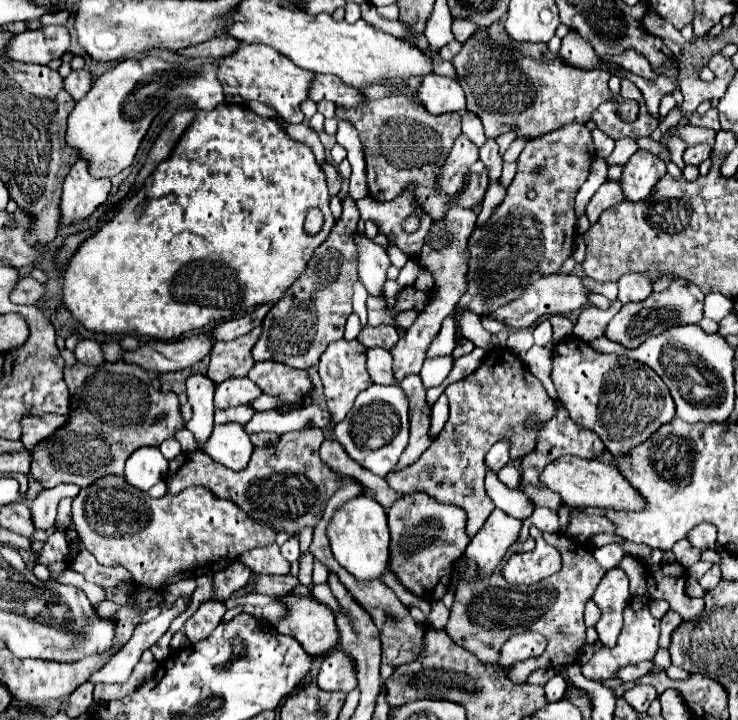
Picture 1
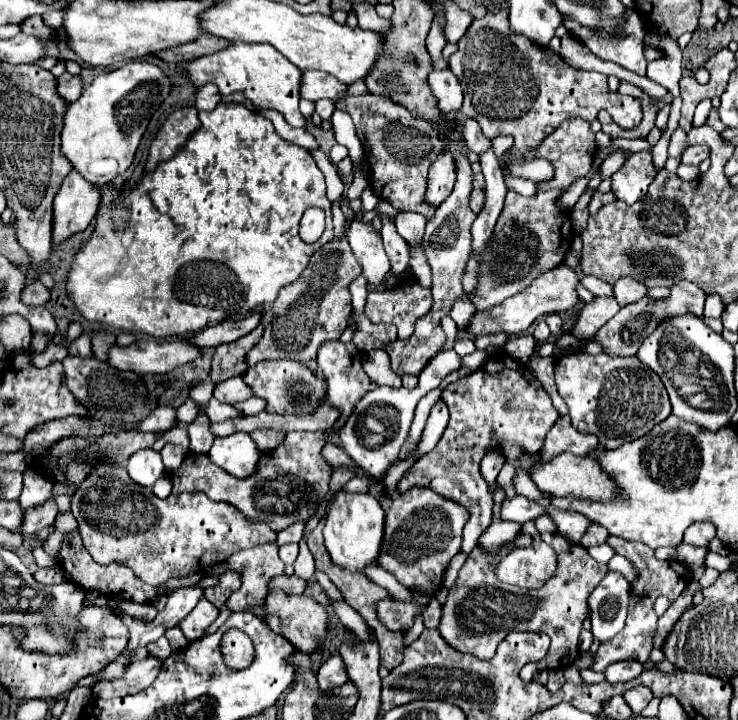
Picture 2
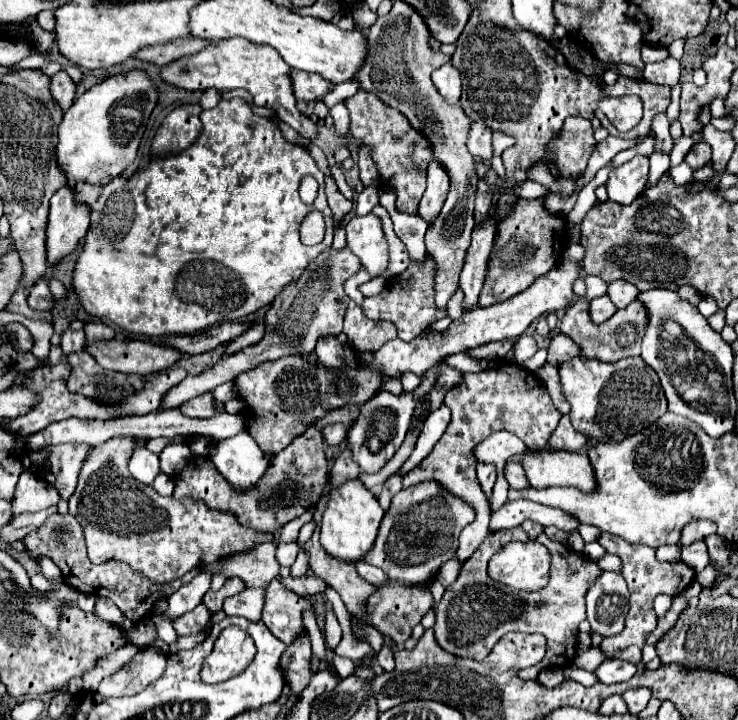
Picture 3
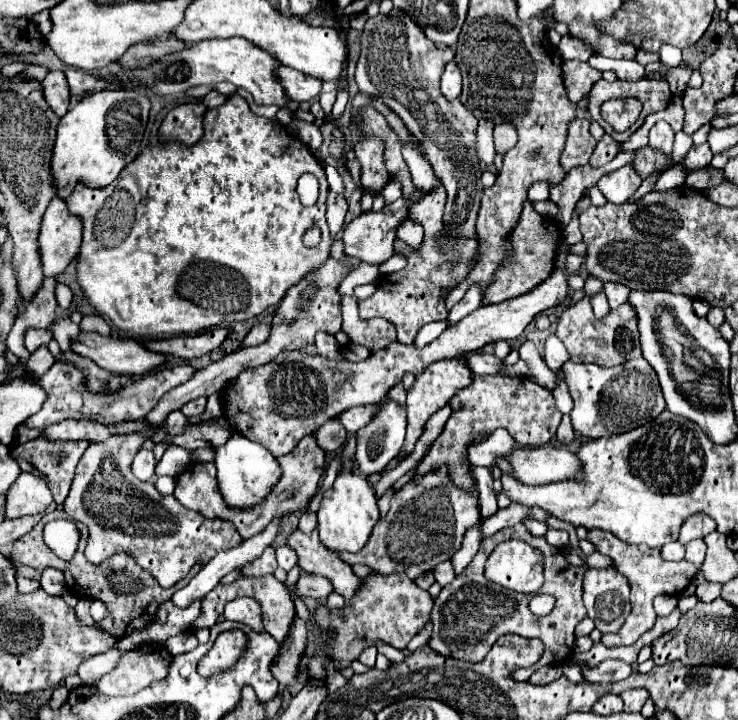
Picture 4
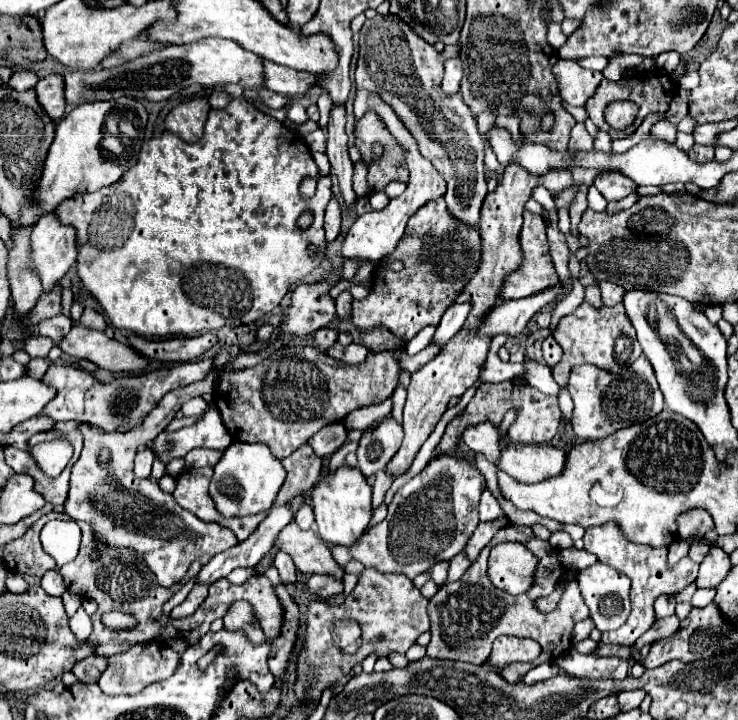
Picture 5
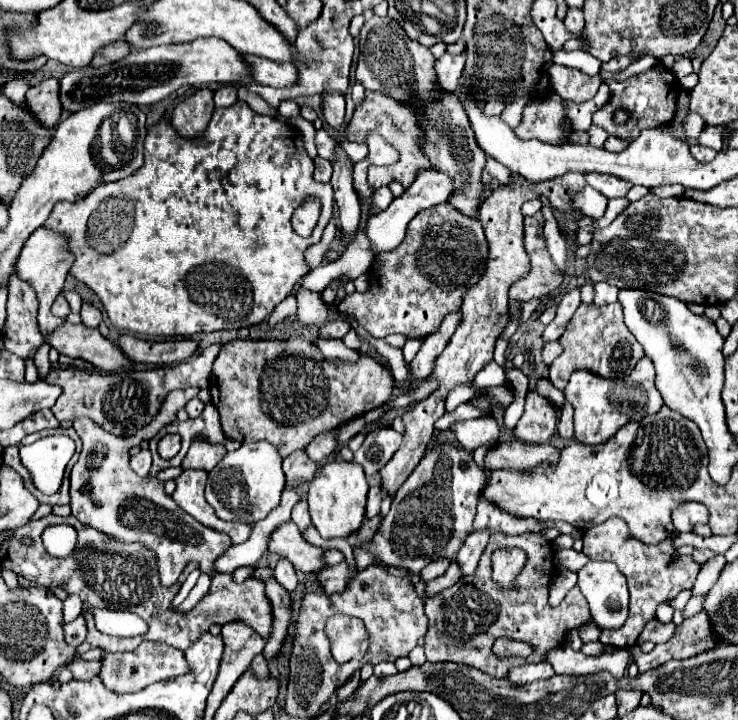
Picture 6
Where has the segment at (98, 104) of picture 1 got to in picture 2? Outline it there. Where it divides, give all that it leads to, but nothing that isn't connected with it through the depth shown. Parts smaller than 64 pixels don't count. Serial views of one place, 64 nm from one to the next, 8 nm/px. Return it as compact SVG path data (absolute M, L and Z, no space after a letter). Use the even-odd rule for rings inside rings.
M138 62L124 64L112 72L100 74L80 96L72 102L62 128L62 152L80 174L92 184L106 184L122 174L134 160L140 138L152 114L172 90L172 76L166 68ZM204 84L196 88L196 108L198 110L214 110L220 102L220 92L216 84Z

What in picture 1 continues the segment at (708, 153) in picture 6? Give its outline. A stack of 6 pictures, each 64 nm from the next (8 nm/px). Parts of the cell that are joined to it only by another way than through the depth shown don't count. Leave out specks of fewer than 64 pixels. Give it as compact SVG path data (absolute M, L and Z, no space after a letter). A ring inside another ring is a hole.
M696 144L696 146L688 146L684 152L684 162L686 164L694 164L698 166L700 162L704 162L706 158L710 158L712 146L710 144Z

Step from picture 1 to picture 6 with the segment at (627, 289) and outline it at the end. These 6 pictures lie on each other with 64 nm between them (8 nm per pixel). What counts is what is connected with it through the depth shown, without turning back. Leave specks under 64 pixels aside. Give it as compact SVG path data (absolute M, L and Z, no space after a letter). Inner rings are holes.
M596 282L594 288L596 288L594 304L604 306L604 304L616 302L616 286L610 286L610 284L606 284L606 282Z

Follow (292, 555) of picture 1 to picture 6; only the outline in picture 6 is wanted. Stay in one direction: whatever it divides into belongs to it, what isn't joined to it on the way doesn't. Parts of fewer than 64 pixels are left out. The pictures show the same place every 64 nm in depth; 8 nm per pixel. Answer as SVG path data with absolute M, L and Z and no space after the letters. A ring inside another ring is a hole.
M280 558L276 568L274 568L274 578L288 590L292 592L298 584L298 576L296 576L296 570L292 568L292 564L288 564L286 558Z

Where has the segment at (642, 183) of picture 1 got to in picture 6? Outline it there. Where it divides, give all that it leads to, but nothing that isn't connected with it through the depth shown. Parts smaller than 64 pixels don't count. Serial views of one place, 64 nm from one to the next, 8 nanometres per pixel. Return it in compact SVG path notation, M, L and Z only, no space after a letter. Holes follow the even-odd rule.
M598 172L586 174L586 182L598 192L602 192L606 198L622 198L632 188L628 180L620 180L618 176L608 176L608 174L598 174Z

